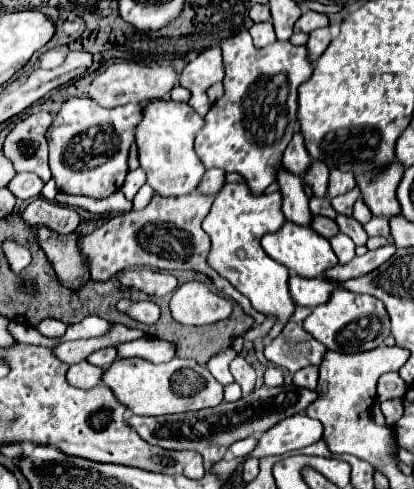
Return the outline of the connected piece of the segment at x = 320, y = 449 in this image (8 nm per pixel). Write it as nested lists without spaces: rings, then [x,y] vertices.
[[[318,440],[316,444],[312,444],[312,446],[305,447],[304,451],[297,451],[297,454],[322,456],[322,458],[326,458],[326,456],[328,456],[328,458],[332,458],[332,454],[330,454],[330,450],[326,448],[324,440]]]

